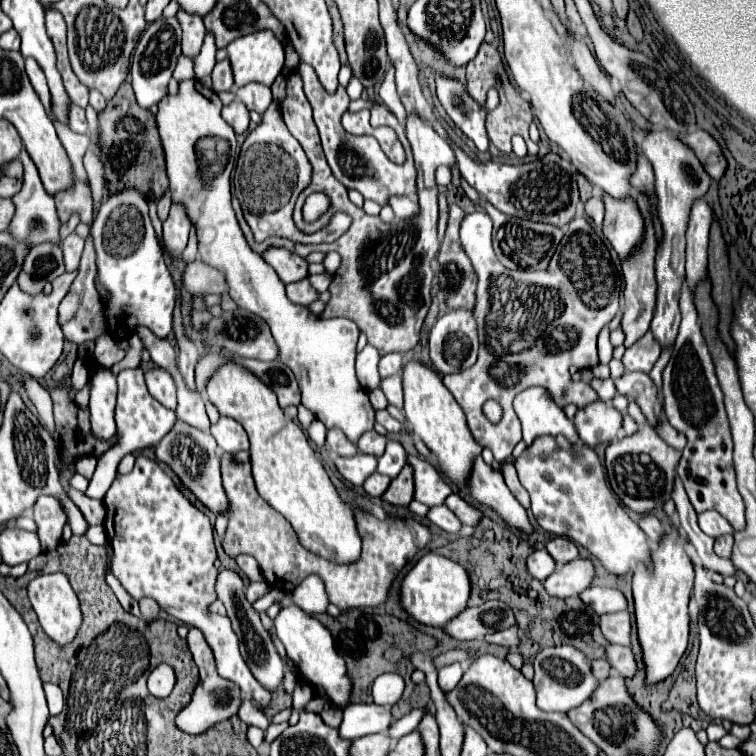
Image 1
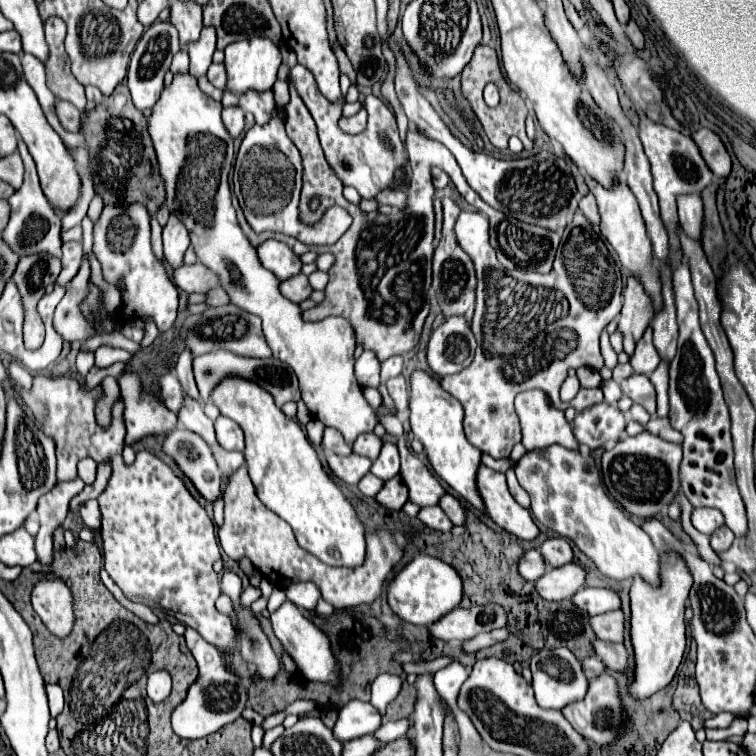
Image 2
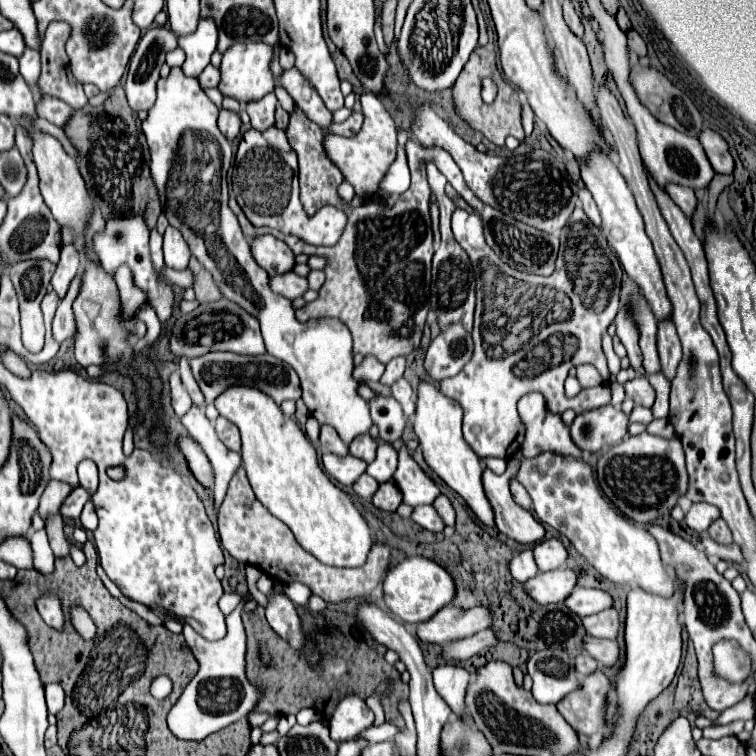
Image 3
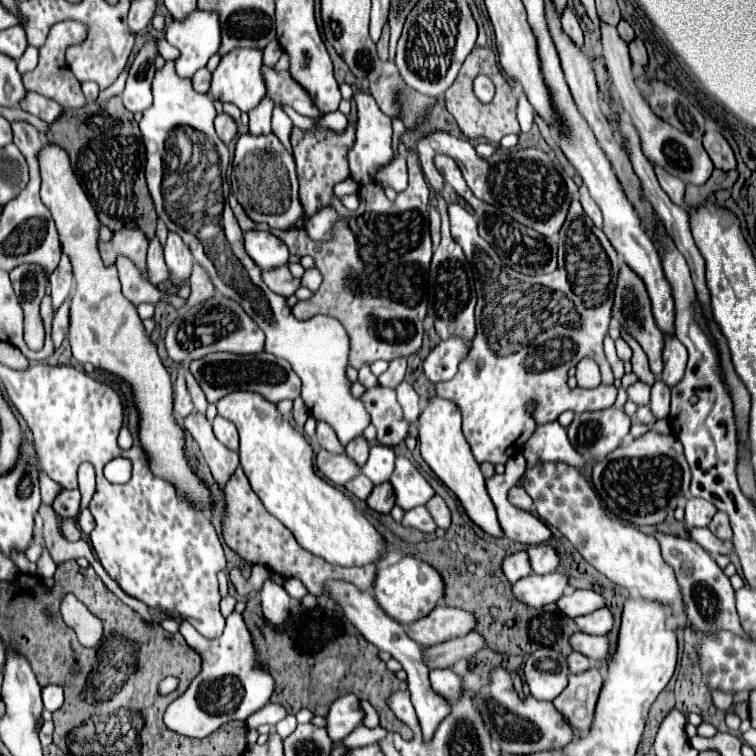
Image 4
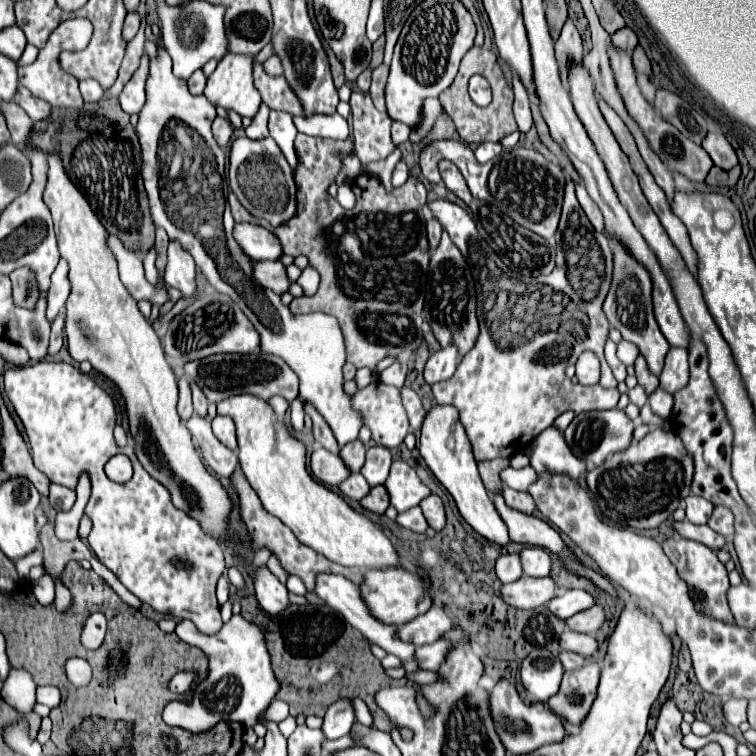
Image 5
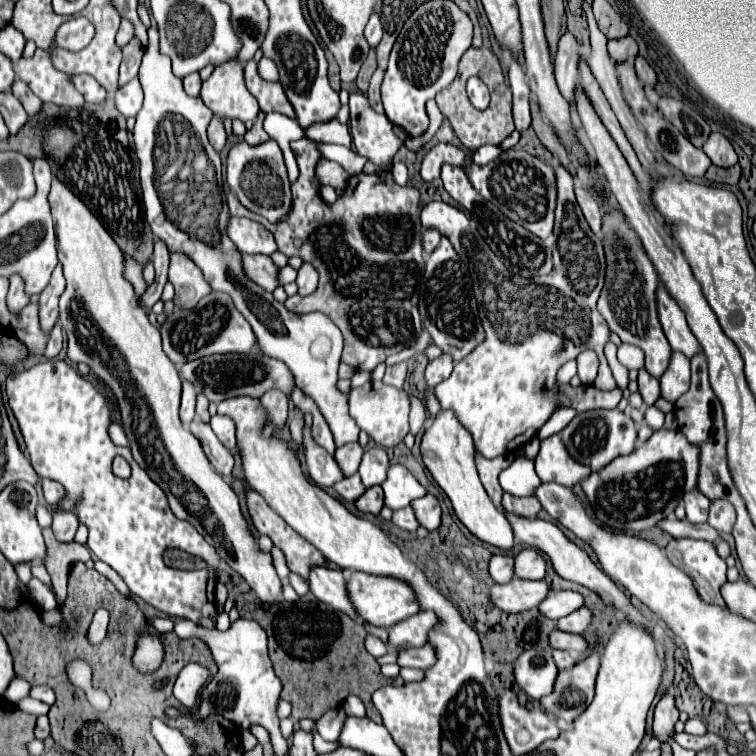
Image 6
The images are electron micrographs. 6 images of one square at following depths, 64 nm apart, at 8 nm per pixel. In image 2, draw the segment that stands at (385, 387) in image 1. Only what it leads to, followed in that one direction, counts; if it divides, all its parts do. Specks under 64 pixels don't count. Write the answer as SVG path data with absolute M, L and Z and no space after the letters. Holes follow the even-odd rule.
M404 376L390 378L390 380L386 382L386 388L388 388L388 394L392 396L392 400L394 400L394 404L396 404L398 418L400 418L400 420L406 420L406 418L408 418L408 384L406 384Z

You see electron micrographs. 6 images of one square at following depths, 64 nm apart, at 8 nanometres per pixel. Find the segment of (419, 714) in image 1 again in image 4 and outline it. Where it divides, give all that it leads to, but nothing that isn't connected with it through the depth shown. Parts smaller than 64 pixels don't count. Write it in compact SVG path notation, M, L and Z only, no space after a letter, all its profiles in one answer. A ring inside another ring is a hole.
M360 726L360 728L356 728L356 732L352 732L352 736L348 736L348 740L344 740L344 742L340 742L340 744L348 746L348 748L360 748L360 746L376 744L376 742L384 740L388 734L390 734L390 732L388 732L386 728L382 728L382 726L378 726L378 728Z

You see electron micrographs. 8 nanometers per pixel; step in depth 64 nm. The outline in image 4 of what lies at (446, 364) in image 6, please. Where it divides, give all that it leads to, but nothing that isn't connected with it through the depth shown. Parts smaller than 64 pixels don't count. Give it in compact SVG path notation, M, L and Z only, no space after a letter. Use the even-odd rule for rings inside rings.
M450 336L448 340L438 342L424 360L426 378L434 384L450 380L458 372L458 366L468 356L468 352L470 344L462 336Z

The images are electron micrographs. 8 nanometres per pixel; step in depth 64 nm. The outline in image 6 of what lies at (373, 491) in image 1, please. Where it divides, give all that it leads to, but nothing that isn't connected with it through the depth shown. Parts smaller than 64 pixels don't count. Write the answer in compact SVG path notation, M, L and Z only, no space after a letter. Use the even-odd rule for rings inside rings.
M352 474L352 476L336 482L336 484L334 484L334 490L336 490L344 500L352 500L352 502L354 502L354 500L358 500L358 498L364 494L366 486L362 484L362 480L360 480L358 474Z

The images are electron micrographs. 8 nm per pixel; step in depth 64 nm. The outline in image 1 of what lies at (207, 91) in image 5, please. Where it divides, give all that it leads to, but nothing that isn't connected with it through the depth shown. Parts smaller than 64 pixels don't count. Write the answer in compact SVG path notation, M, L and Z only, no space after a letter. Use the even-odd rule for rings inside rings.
M270 30L240 36L228 44L226 50L232 62L236 86L244 86L248 82L272 86L284 66L284 46Z

